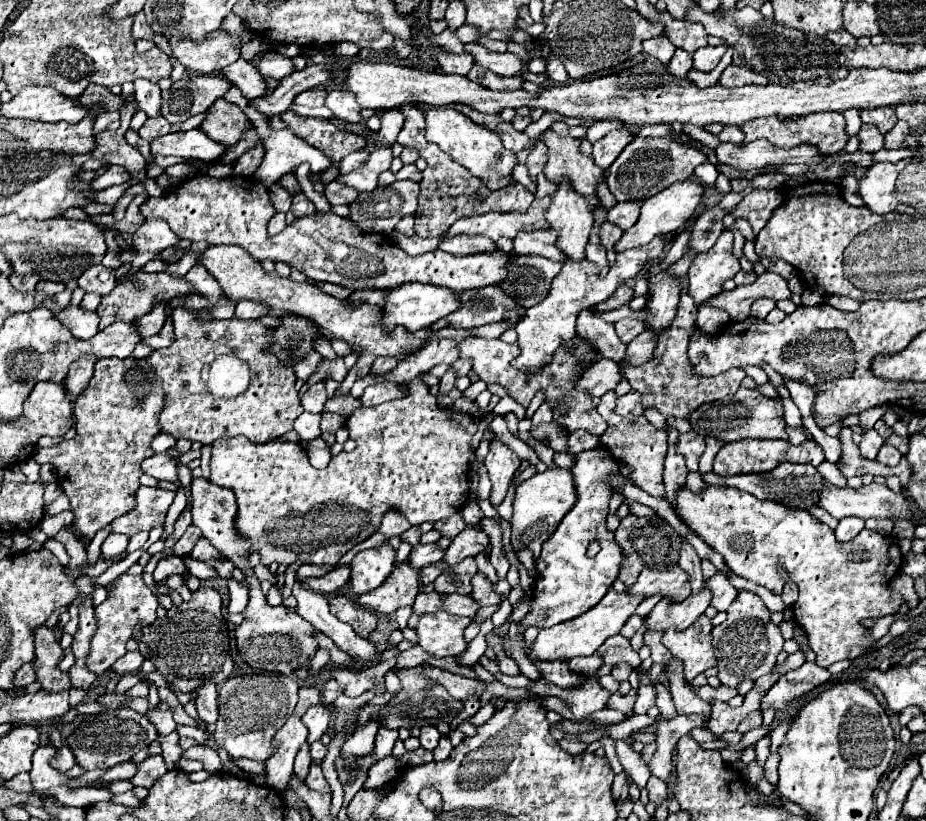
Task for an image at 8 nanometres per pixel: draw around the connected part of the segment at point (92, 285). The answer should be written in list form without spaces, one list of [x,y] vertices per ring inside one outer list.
[[[102,264],[90,266],[90,268],[78,278],[78,288],[82,288],[84,292],[96,292],[96,294],[100,294],[100,296],[106,296],[114,286],[116,286],[114,270],[104,268]]]

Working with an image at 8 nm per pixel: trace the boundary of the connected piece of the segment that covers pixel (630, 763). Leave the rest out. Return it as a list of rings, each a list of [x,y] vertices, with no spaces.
[[[616,740],[616,754],[620,764],[624,766],[624,770],[634,778],[634,782],[644,788],[648,778],[650,778],[650,770],[648,766],[642,762],[640,754],[632,750],[632,746],[626,740]]]

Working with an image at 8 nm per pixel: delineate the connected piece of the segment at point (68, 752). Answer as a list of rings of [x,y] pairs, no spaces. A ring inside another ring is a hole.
[[[63,745],[61,749],[58,749],[53,756],[50,764],[53,768],[66,772],[70,770],[75,764],[75,756],[72,750],[67,746]]]

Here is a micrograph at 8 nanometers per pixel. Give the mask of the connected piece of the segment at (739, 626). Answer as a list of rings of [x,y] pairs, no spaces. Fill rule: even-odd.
[[[740,590],[736,600],[726,610],[728,618],[712,630],[712,646],[718,660],[718,678],[722,684],[736,688],[742,680],[756,680],[770,674],[776,664],[776,656],[782,650],[784,638],[780,628],[770,622],[770,610],[764,606],[762,598],[754,592]]]

